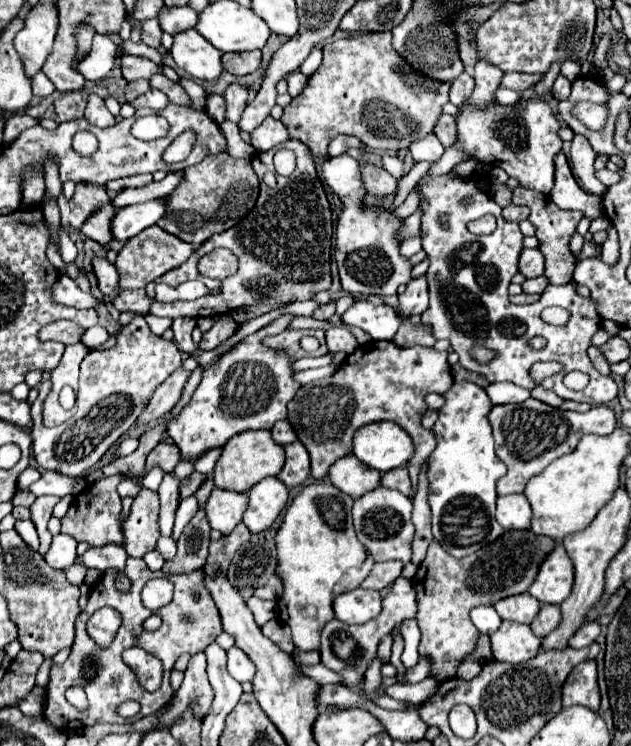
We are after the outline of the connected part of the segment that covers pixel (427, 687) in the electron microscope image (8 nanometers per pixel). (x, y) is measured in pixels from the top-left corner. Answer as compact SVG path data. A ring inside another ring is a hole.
M428 676L420 684L412 684L412 686L392 684L386 688L386 694L396 700L408 700L412 704L420 704L420 700L426 700L428 696L432 696L432 692L436 692L436 688L438 688L438 680Z

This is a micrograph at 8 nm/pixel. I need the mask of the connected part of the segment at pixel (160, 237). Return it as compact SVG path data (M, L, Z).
M148 226L144 228L140 234L132 236L118 252L116 258L116 268L120 274L120 292L122 290L134 290L134 288L144 288L148 282L154 282L156 278L160 278L162 274L170 272L172 268L178 268L180 264L184 264L192 252L196 250L194 244L188 244L184 240L178 240L176 236L164 232L160 226Z

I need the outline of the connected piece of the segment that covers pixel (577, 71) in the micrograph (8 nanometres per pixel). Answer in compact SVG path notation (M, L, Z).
M566 60L561 65L560 73L573 82L581 74L580 63Z

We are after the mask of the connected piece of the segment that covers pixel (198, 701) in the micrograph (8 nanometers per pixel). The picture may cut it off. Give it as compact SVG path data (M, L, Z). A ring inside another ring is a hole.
M198 652L190 658L188 668L184 670L182 686L178 688L174 698L170 698L166 712L160 716L156 728L158 730L170 728L188 710L192 710L192 714L198 720L204 720L212 710L212 702L214 702L214 690L206 678L206 656L204 652Z

